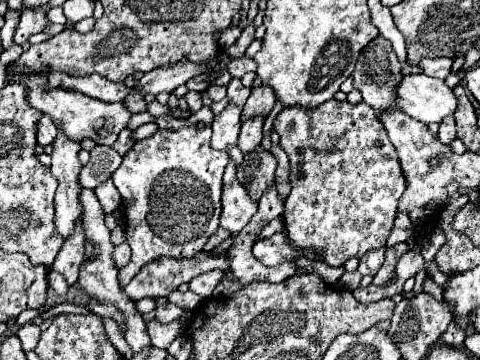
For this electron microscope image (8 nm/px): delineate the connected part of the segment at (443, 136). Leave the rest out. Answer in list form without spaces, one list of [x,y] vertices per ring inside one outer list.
[[[446,116],[446,118],[440,122],[438,140],[440,140],[442,144],[450,144],[454,138],[456,138],[456,122],[454,122],[454,116]]]

